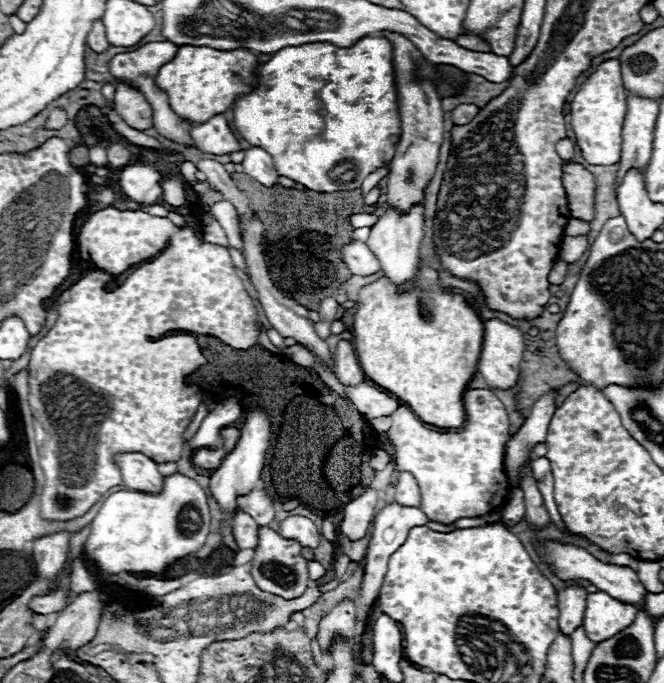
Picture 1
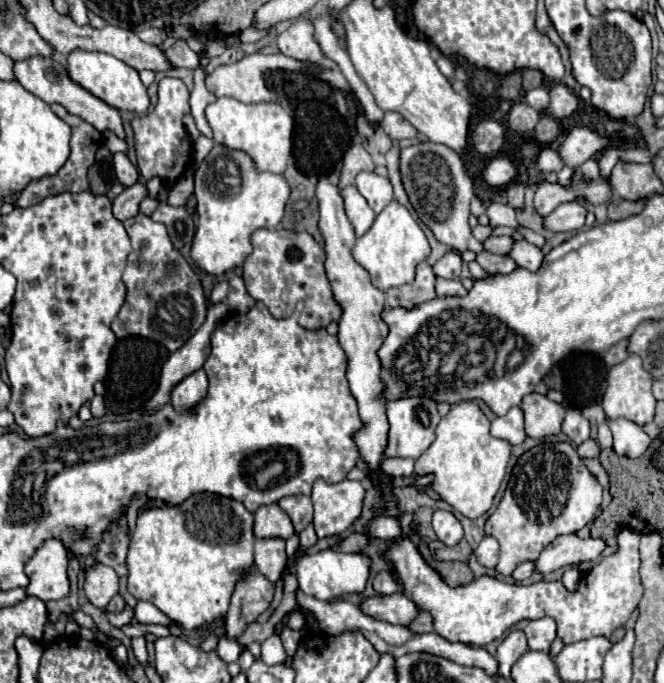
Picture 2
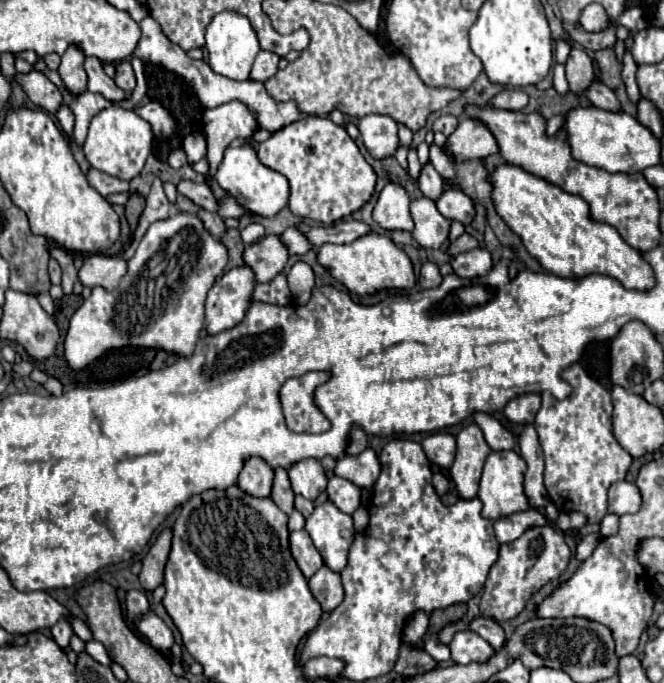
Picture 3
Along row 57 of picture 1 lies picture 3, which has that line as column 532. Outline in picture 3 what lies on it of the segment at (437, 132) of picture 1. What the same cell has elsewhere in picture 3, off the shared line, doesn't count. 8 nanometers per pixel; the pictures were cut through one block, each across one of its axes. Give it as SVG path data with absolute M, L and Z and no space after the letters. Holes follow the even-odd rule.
M522 394L506 404L504 416L516 424L530 424L534 422L538 410L540 410L540 394Z

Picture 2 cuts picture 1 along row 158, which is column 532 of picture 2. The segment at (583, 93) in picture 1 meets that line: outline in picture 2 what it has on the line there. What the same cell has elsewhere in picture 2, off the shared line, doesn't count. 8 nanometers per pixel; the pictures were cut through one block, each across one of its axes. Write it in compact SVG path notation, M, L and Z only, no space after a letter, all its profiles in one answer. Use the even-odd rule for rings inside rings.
M624 528L618 534L618 550L606 558L602 558L578 584L576 592L568 592L562 582L536 582L532 586L516 586L516 584L504 584L496 578L490 576L482 576L472 580L470 584L464 586L448 586L440 574L428 566L428 562L422 558L422 554L418 552L416 544L412 542L412 538L408 534L402 534L400 538L394 538L392 542L388 542L382 550L384 560L390 564L390 572L398 578L398 582L402 584L404 596L408 596L410 600L414 600L414 604L418 606L418 610L430 612L434 618L434 632L440 634L442 638L446 638L448 642L462 642L462 644L470 644L470 646L486 646L492 640L500 638L510 626L514 626L516 622L528 618L544 618L550 616L556 620L558 624L558 638L564 640L564 644L572 644L578 640L586 640L592 636L610 636L616 628L624 626L628 622L628 618L632 616L632 612L636 610L640 598L642 598L642 586L640 586L640 574L638 574L638 566L640 566L640 556L638 556L638 542L640 542L640 534L632 532L630 528Z

